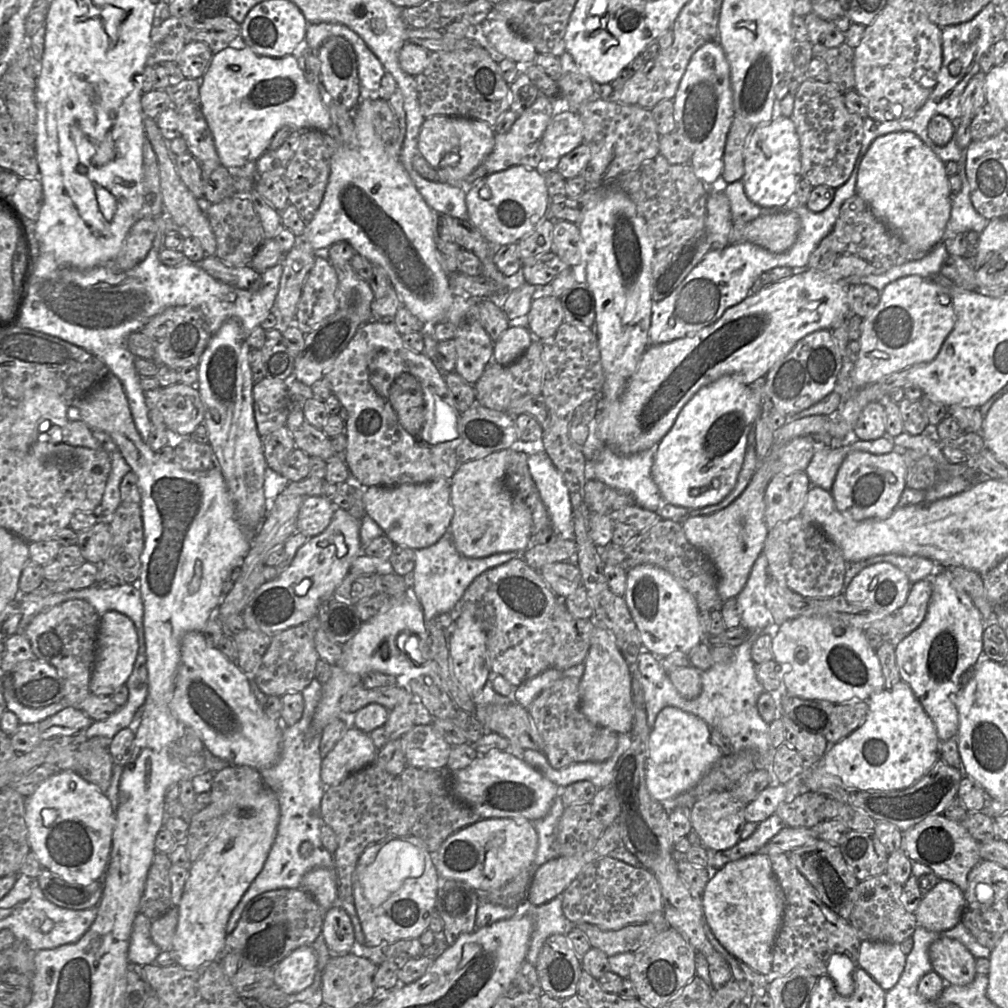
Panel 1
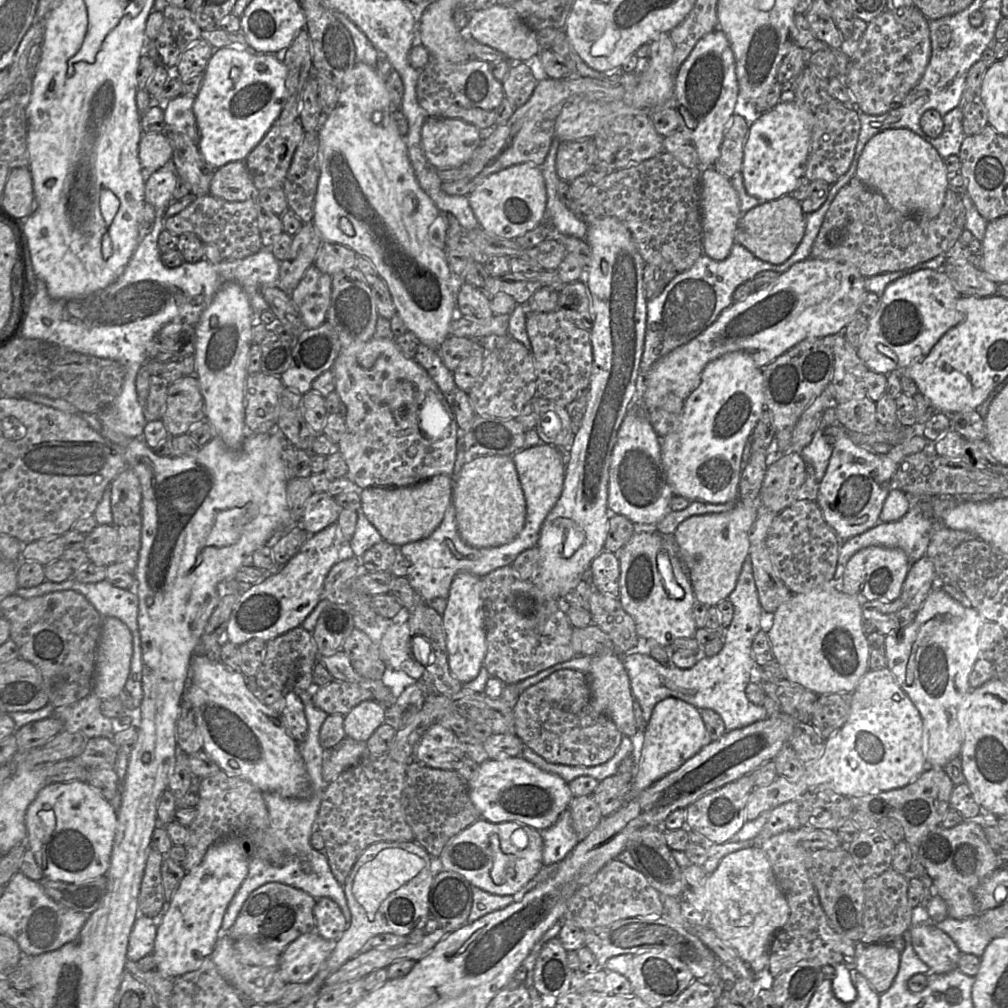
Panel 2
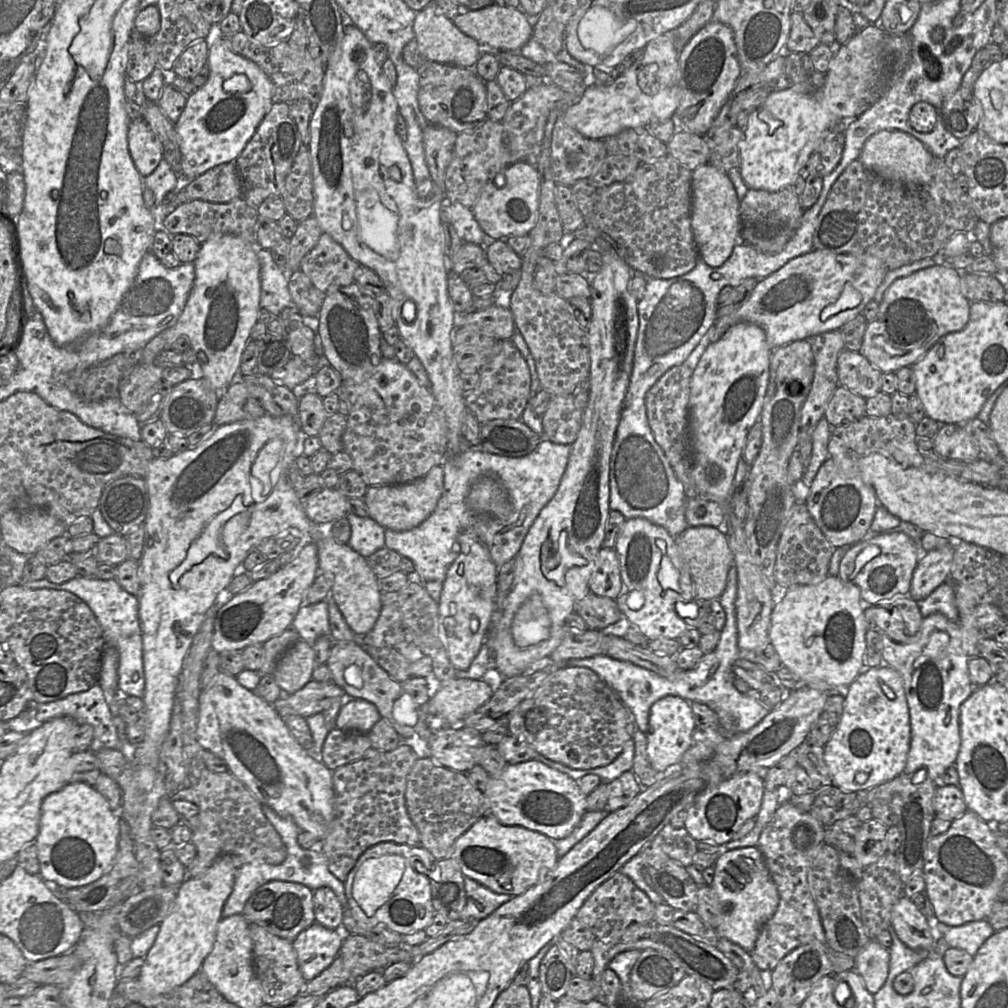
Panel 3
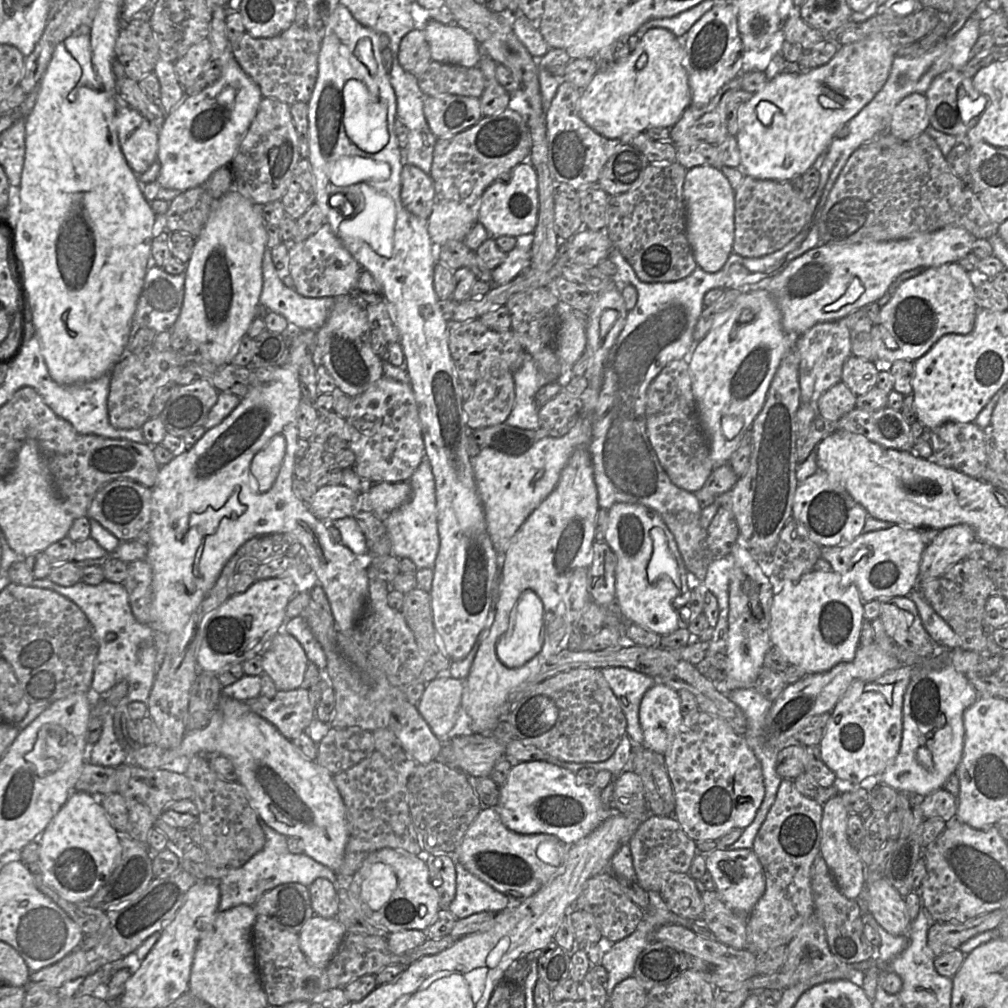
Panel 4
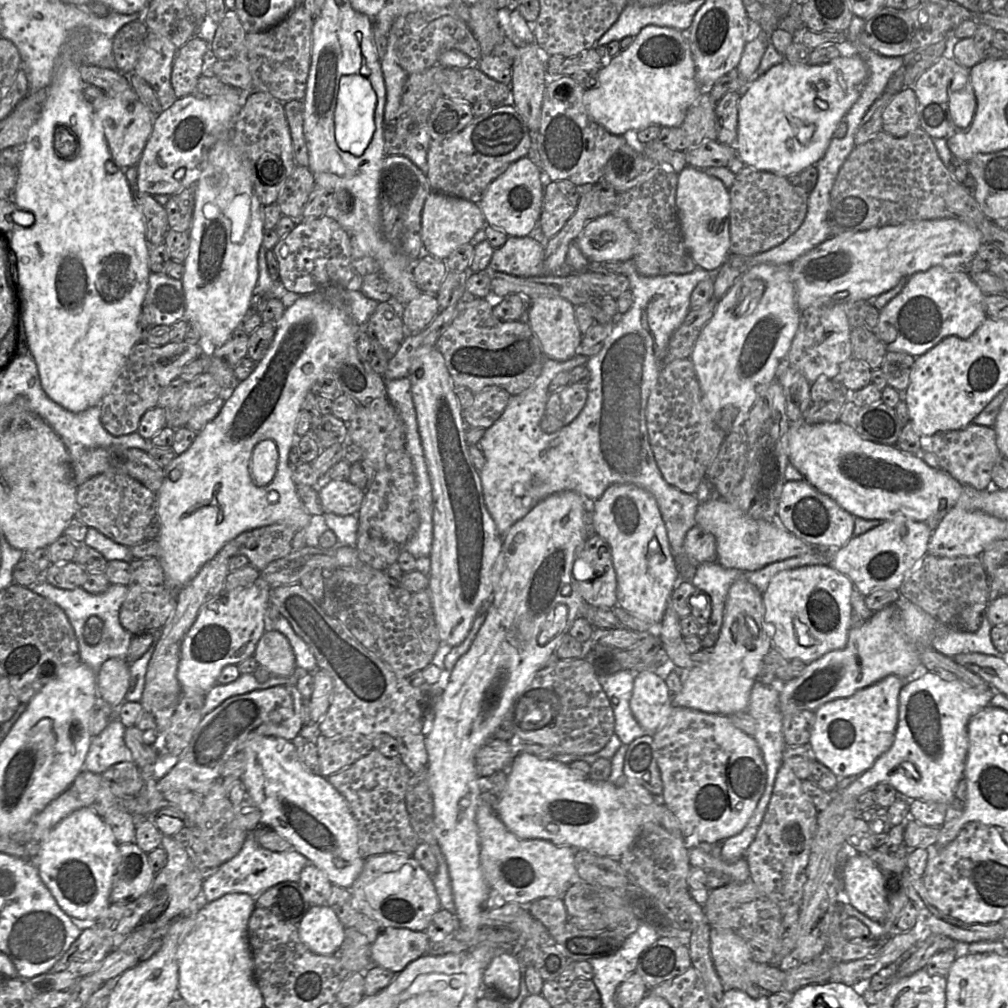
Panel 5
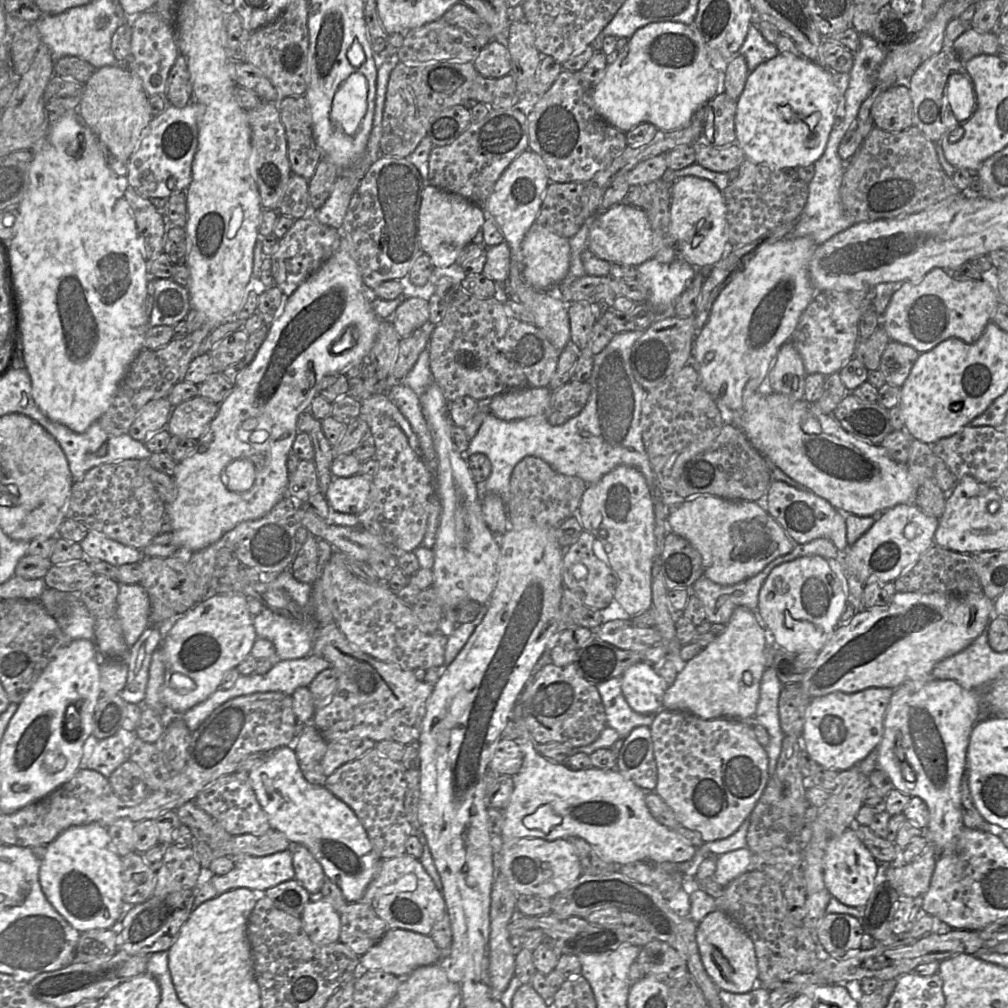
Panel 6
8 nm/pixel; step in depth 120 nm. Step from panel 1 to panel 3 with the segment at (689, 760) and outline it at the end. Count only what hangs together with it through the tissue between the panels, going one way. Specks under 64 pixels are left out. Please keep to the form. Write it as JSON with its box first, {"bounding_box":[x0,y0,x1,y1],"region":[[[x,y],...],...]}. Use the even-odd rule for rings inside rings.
{"bounding_box":[647,695,696,773],"region":[[[668,695],[656,701],[650,709],[647,735],[648,755],[652,767],[663,773],[669,766],[679,764],[692,743],[696,728],[690,703],[678,696]]]}

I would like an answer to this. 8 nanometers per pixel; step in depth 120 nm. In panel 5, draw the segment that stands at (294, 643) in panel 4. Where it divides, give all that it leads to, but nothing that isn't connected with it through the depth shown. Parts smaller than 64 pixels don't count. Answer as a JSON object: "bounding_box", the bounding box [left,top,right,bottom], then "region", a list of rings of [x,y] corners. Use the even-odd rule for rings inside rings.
{"bounding_box":[252,629,297,676],"region":[[[274,629],[263,633],[252,657],[273,676],[290,676],[297,669],[295,654],[289,640]]]}

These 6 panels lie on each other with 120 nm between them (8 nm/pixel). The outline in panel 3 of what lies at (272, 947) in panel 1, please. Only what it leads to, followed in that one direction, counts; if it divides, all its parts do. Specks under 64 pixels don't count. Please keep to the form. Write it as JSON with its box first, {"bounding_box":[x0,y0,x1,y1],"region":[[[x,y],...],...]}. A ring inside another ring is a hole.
{"bounding_box":[242,881,315,941],"region":[[[270,881],[253,892],[242,915],[249,924],[258,924],[276,936],[293,941],[300,932],[315,922],[313,892],[300,883]]]}

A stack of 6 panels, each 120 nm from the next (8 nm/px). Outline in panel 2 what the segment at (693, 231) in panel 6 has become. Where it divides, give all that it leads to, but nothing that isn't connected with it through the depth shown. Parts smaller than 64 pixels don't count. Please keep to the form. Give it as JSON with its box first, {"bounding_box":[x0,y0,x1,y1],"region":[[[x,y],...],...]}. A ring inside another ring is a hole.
{"bounding_box":[700,167,742,261],"region":[[[701,167],[700,176],[700,208],[702,223],[703,254],[715,261],[726,259],[735,243],[735,232],[742,216],[739,198],[730,179],[726,178],[714,167]]]}

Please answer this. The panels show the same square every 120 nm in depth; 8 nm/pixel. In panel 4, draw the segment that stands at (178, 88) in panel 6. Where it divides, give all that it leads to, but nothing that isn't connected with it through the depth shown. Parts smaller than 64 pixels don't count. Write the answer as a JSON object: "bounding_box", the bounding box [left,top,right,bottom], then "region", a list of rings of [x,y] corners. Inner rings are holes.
{"bounding_box":[174,37,211,89],"region":[[[207,37],[191,45],[184,55],[174,62],[177,79],[184,89],[202,77],[202,73],[210,60],[211,42]]]}

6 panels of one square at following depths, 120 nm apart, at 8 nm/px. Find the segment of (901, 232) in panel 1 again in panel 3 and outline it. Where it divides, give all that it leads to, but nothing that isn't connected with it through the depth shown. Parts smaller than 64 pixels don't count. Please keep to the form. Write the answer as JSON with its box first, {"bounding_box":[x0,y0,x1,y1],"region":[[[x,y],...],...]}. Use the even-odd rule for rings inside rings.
{"bounding_box":[858,130,933,184],"region":[[[883,130],[865,142],[858,159],[864,167],[886,180],[902,184],[924,184],[930,181],[933,158],[933,154],[914,136],[898,130]]]}

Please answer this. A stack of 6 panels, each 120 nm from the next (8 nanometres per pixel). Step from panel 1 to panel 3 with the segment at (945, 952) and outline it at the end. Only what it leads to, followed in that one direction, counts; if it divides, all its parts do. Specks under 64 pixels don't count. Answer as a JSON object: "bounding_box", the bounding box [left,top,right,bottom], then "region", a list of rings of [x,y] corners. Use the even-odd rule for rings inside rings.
{"bounding_box":[891,897,938,952],"region":[[[901,897],[894,905],[891,913],[891,928],[895,931],[897,937],[911,949],[923,949],[931,952],[938,950],[936,932],[931,930],[926,917],[910,898]]]}

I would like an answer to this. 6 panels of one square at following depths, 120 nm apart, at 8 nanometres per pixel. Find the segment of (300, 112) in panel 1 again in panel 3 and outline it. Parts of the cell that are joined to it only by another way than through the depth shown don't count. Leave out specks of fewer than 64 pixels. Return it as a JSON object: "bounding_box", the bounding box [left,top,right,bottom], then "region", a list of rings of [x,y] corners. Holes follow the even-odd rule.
{"bounding_box":[175,25,274,183],"region":[[[212,25],[205,38],[209,46],[209,78],[187,97],[185,108],[175,123],[182,155],[182,183],[190,183],[217,165],[235,162],[274,103],[273,84],[269,77],[256,63],[235,53],[222,35],[218,25]]]}

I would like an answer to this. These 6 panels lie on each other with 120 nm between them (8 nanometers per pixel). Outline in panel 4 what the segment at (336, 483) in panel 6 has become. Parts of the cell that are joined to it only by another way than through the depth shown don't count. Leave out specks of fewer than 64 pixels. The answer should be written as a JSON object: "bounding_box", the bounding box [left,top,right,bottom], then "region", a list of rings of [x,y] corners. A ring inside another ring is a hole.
{"bounding_box":[309,484,363,523],"region":[[[327,484],[313,495],[309,508],[319,519],[331,523],[353,516],[363,506],[363,498],[343,484]]]}

